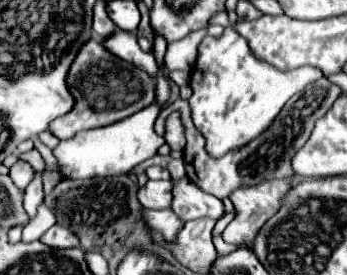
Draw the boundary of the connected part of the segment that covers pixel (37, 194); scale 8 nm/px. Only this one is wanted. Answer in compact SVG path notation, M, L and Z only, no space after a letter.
M36 173L32 182L25 189L23 206L30 219L37 213L37 207L43 202L44 192L41 173Z

